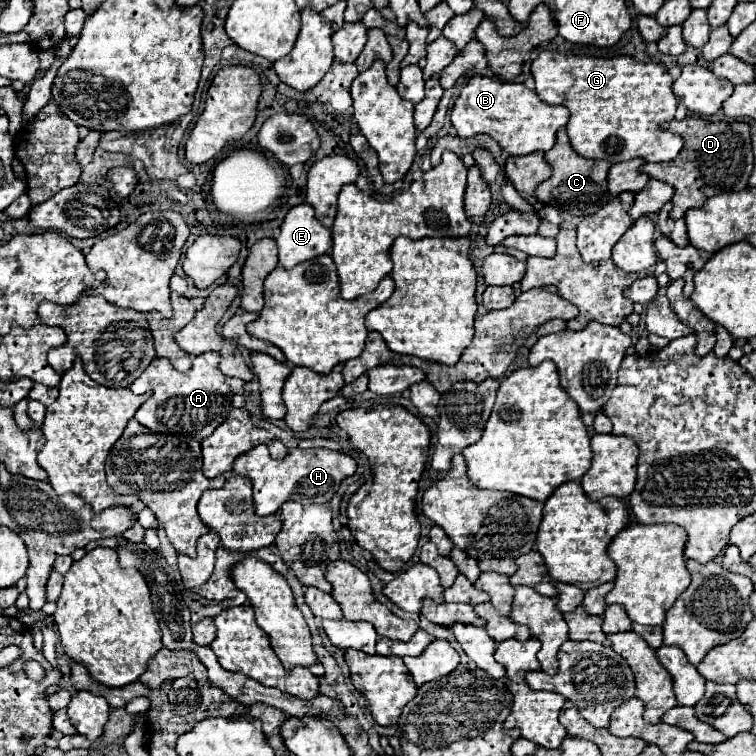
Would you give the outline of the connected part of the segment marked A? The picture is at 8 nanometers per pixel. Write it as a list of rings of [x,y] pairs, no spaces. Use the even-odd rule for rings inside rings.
[[[205,352],[195,356],[193,368],[183,374],[177,372],[163,358],[155,358],[145,372],[129,386],[135,394],[153,392],[151,398],[135,412],[135,420],[153,432],[169,432],[173,436],[207,438],[231,412],[231,390],[219,370],[219,352]]]

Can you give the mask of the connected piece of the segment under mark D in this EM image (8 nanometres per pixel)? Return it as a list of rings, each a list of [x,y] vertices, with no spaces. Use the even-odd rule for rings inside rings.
[[[687,116],[685,120],[671,120],[665,124],[667,130],[679,134],[683,138],[683,150],[671,162],[663,164],[645,164],[643,174],[649,178],[667,182],[675,188],[671,218],[679,220],[689,208],[703,206],[703,202],[715,194],[725,190],[743,190],[747,188],[747,178],[753,170],[753,154],[751,154],[751,134],[749,124],[739,120],[721,120],[709,122],[699,116]]]

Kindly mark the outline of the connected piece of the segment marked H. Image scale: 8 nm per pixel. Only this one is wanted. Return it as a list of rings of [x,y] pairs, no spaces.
[[[259,444],[251,448],[249,452],[241,454],[233,466],[231,472],[239,476],[247,476],[253,482],[253,504],[257,516],[269,516],[279,510],[279,506],[287,500],[295,500],[299,504],[323,504],[329,502],[331,496],[337,492],[339,482],[345,476],[351,476],[355,472],[357,464],[351,456],[343,452],[333,450],[295,450],[287,454],[281,460],[273,460],[267,452],[265,444]]]

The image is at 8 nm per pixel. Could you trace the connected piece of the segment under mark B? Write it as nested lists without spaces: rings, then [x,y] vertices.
[[[473,76],[469,84],[463,86],[451,110],[451,124],[459,138],[469,138],[479,132],[489,134],[511,156],[551,150],[555,144],[555,132],[565,126],[567,120],[569,110],[565,106],[549,106],[541,102],[533,90],[519,82],[497,82],[487,76]]]

